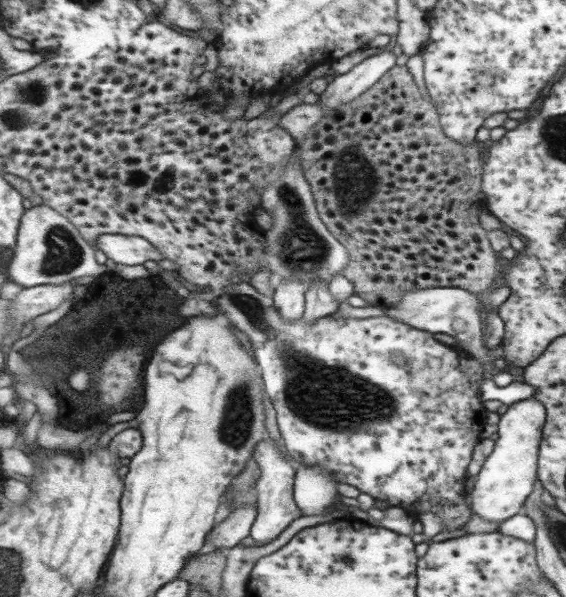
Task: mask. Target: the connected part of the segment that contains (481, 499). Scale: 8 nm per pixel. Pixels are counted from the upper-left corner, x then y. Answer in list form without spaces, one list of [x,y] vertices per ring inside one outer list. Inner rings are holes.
[[[532,397],[508,406],[500,416],[499,438],[495,441],[494,451],[476,475],[475,486],[469,495],[472,511],[478,518],[502,523],[523,511],[526,498],[534,491],[534,481],[539,477],[539,447],[543,441],[546,415],[544,405]]]

